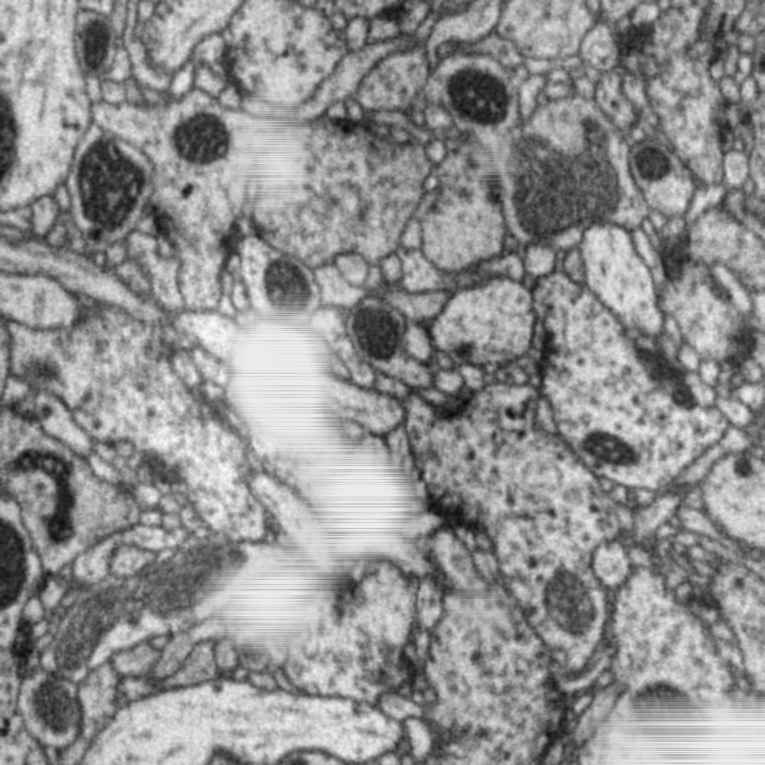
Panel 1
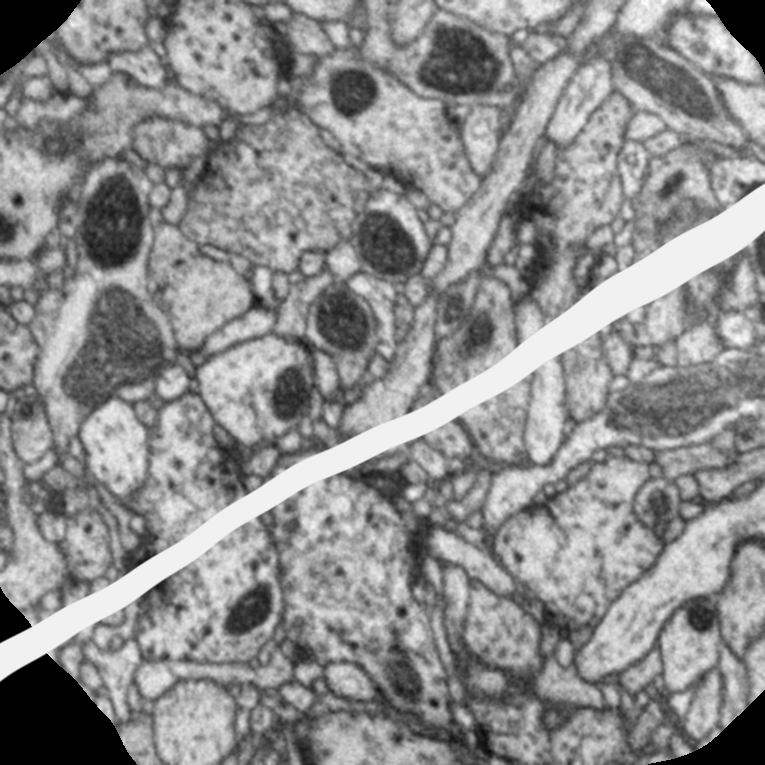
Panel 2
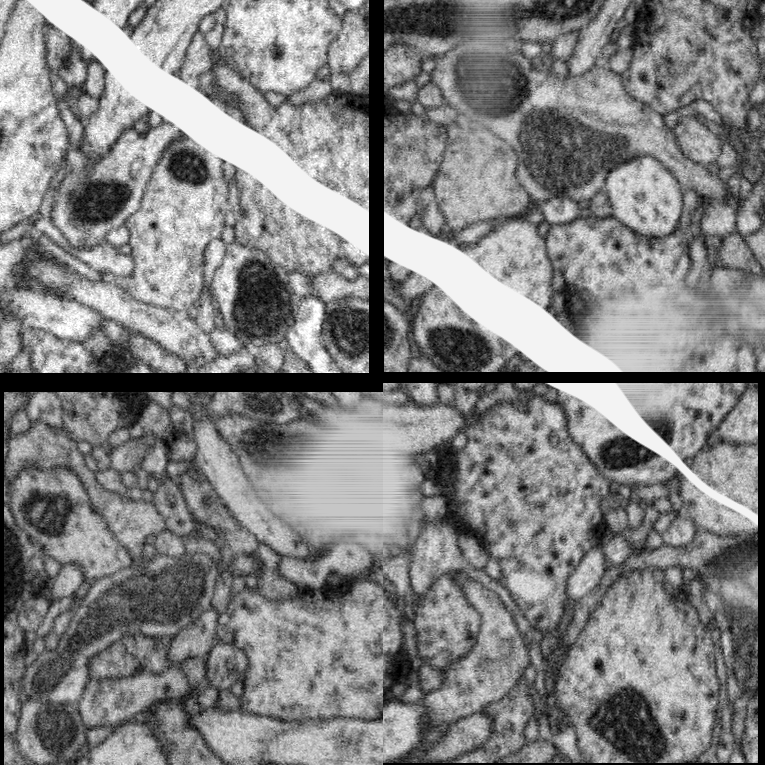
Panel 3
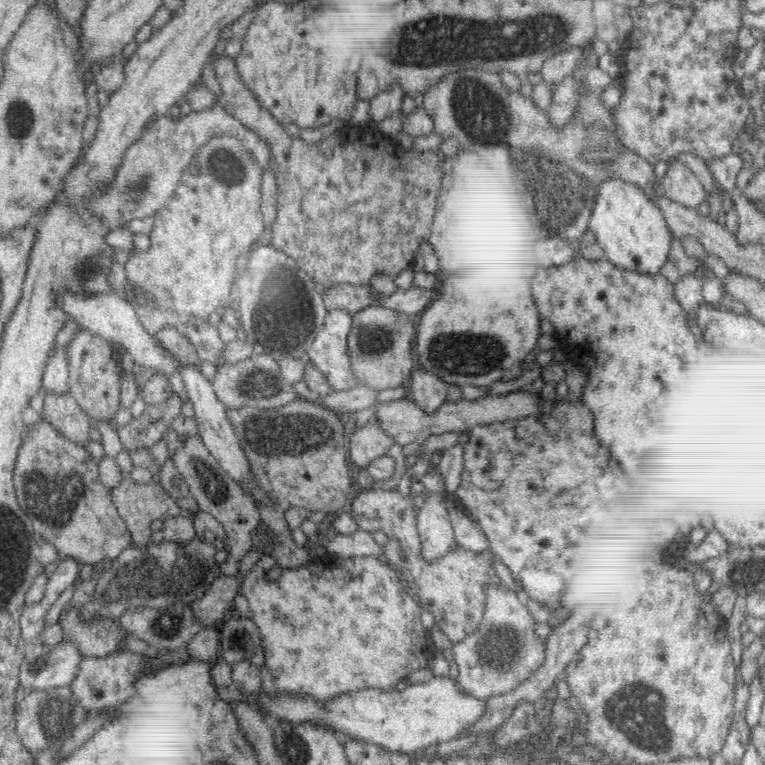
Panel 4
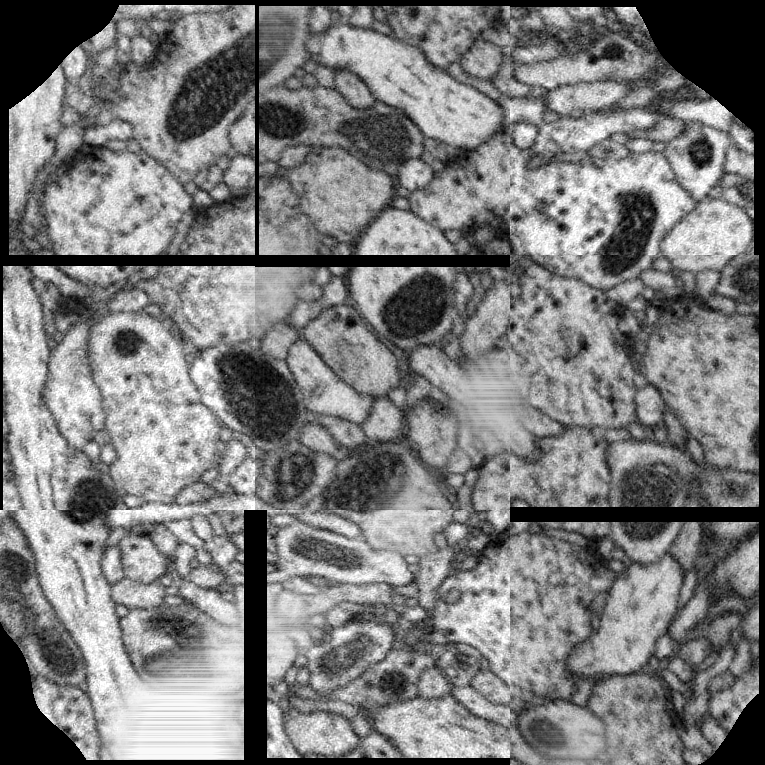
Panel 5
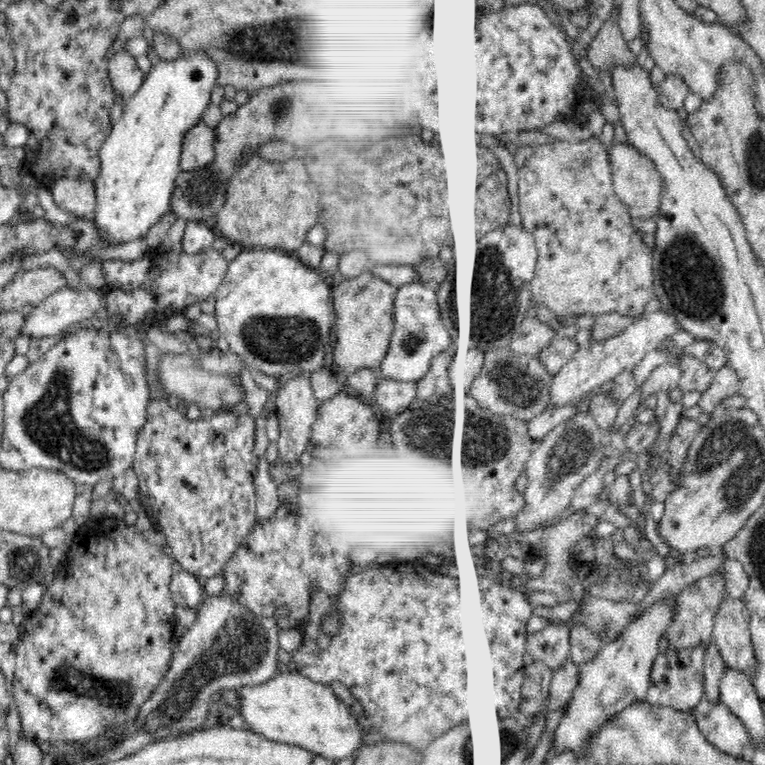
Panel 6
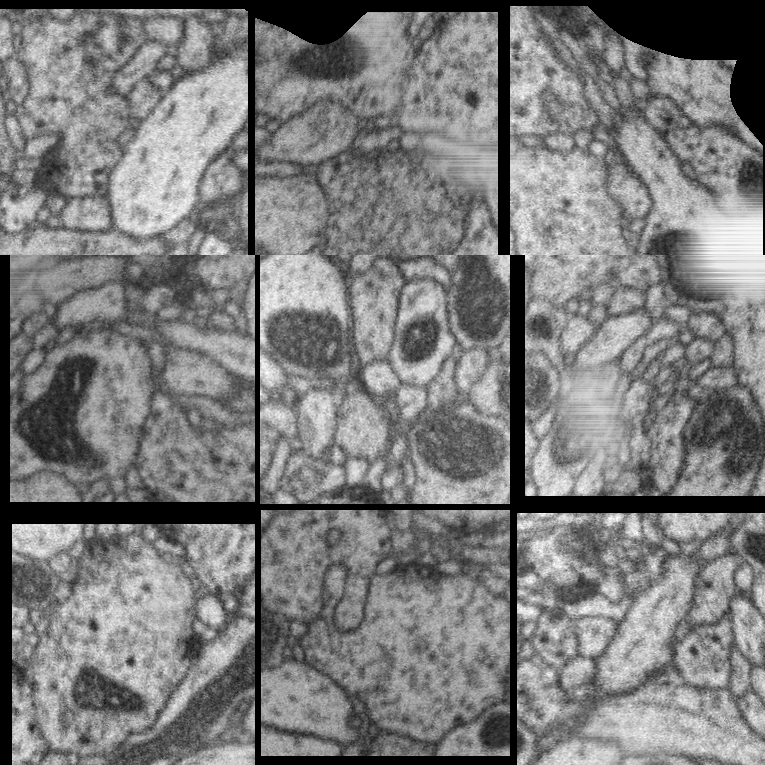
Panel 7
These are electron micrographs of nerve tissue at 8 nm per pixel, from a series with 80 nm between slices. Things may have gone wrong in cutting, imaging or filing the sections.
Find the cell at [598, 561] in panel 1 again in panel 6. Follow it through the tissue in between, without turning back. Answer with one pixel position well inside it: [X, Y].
[184, 590]

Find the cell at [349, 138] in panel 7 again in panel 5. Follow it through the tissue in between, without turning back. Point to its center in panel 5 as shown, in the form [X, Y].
[385, 138]

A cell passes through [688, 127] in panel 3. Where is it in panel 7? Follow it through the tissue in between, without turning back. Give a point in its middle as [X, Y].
[90, 213]

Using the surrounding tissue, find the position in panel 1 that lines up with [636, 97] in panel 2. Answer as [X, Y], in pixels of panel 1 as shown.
[10, 350]

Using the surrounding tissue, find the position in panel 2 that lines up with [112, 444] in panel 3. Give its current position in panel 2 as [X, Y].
[598, 230]

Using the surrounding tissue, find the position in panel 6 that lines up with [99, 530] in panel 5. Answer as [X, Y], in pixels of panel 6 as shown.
[704, 324]

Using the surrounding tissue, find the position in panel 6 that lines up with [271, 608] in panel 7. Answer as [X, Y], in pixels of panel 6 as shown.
[253, 611]

